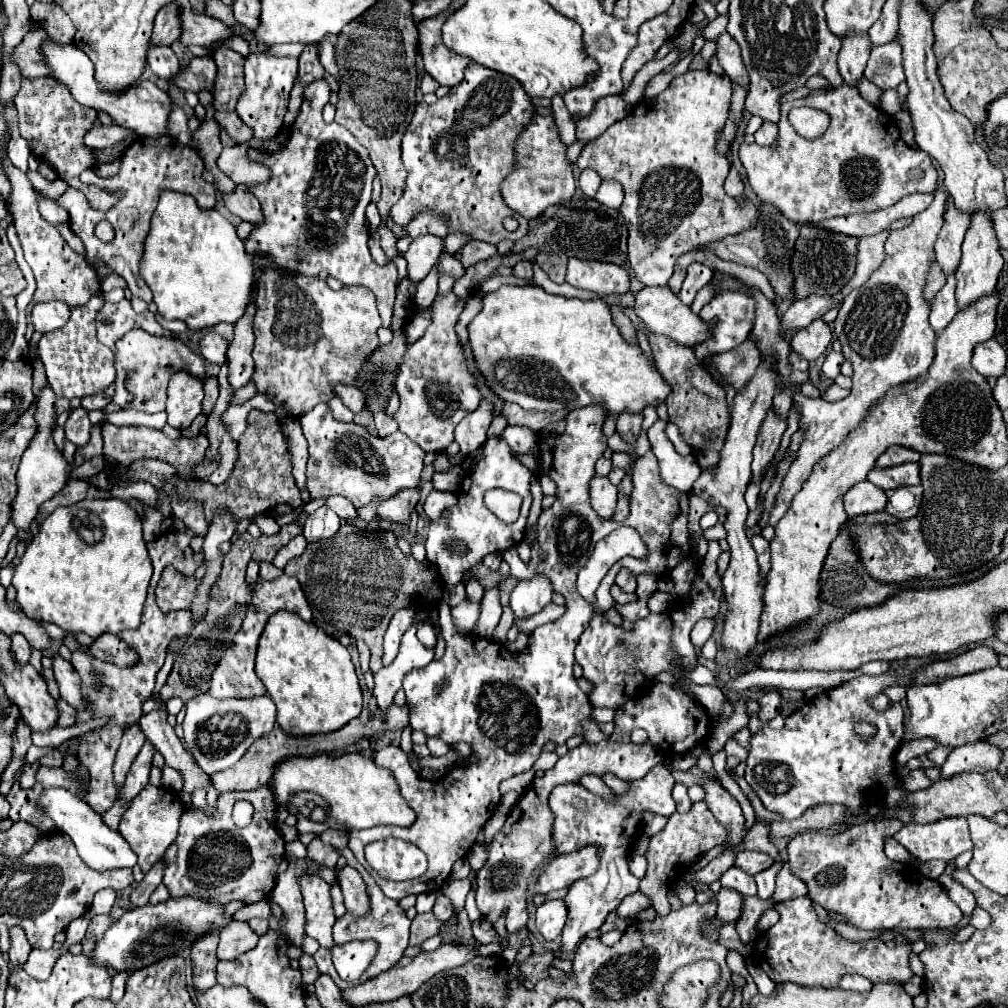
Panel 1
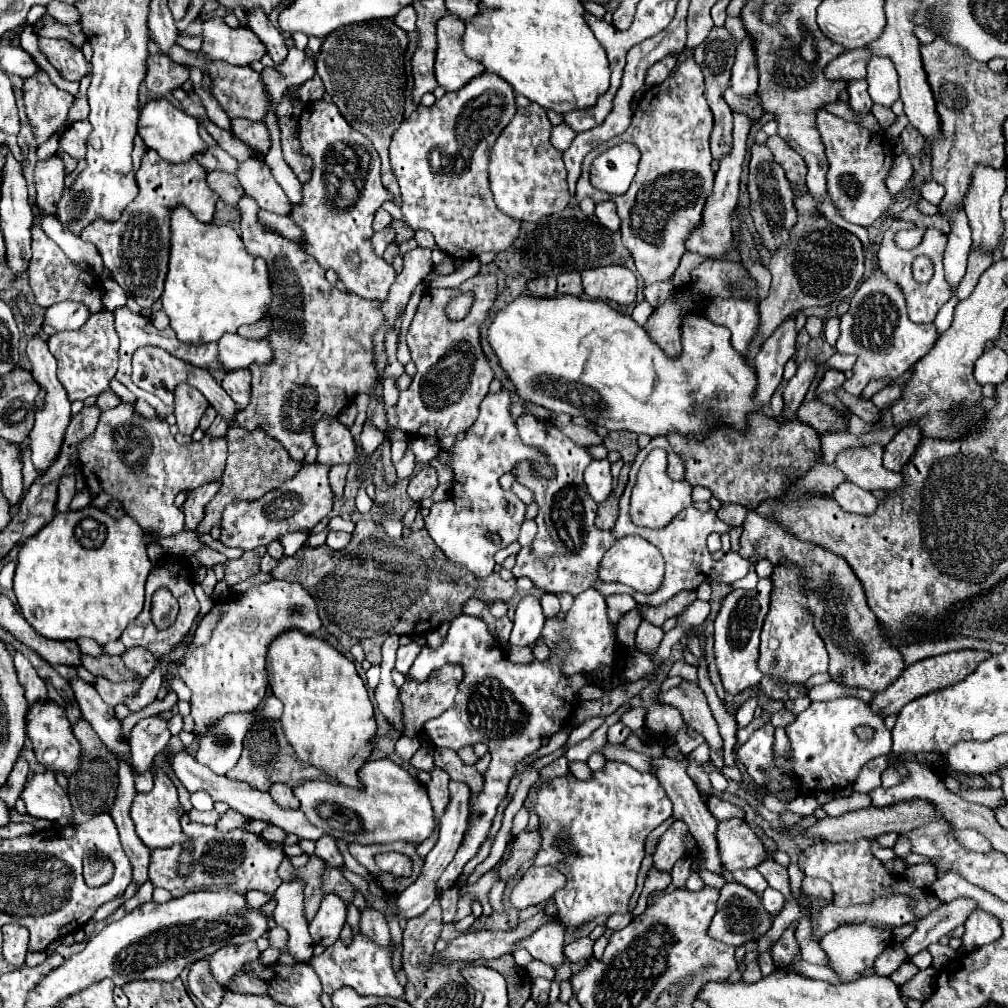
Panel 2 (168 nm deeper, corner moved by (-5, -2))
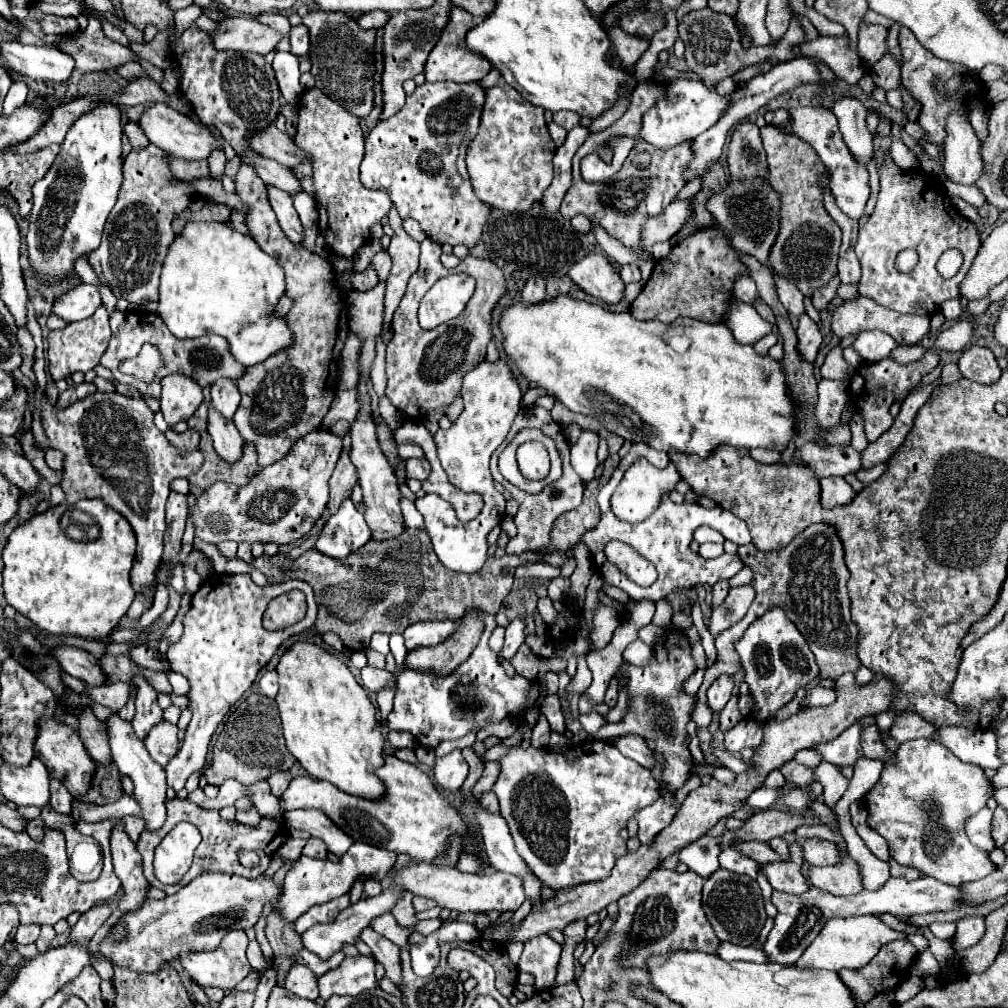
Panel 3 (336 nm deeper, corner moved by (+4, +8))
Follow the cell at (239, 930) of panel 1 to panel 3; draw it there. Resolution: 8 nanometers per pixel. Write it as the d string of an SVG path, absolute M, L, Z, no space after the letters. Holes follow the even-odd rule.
M232 930L228 932L220 946L216 950L210 950L210 952L186 952L186 954L180 954L180 960L182 960L182 968L190 974L190 978L194 982L198 982L202 988L206 986L216 986L216 988L222 988L222 990L232 990L242 978L246 978L250 974L250 964L248 964L248 958L246 958L246 946L248 946L248 938L244 934L244 930Z

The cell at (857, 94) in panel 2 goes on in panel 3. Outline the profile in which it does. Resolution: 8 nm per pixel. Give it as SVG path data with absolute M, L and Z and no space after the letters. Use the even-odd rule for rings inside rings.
M840 96L834 102L834 114L840 124L840 132L844 136L844 142L852 150L852 154L860 162L868 162L872 158L872 134L866 128L866 108L864 104L854 96Z

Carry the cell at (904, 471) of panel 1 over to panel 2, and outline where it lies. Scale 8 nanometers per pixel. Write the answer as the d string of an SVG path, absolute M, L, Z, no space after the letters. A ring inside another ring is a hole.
M869 444L859 448L841 450L835 466L857 486L865 490L893 490L901 486L901 474L889 472L881 464L883 446Z

